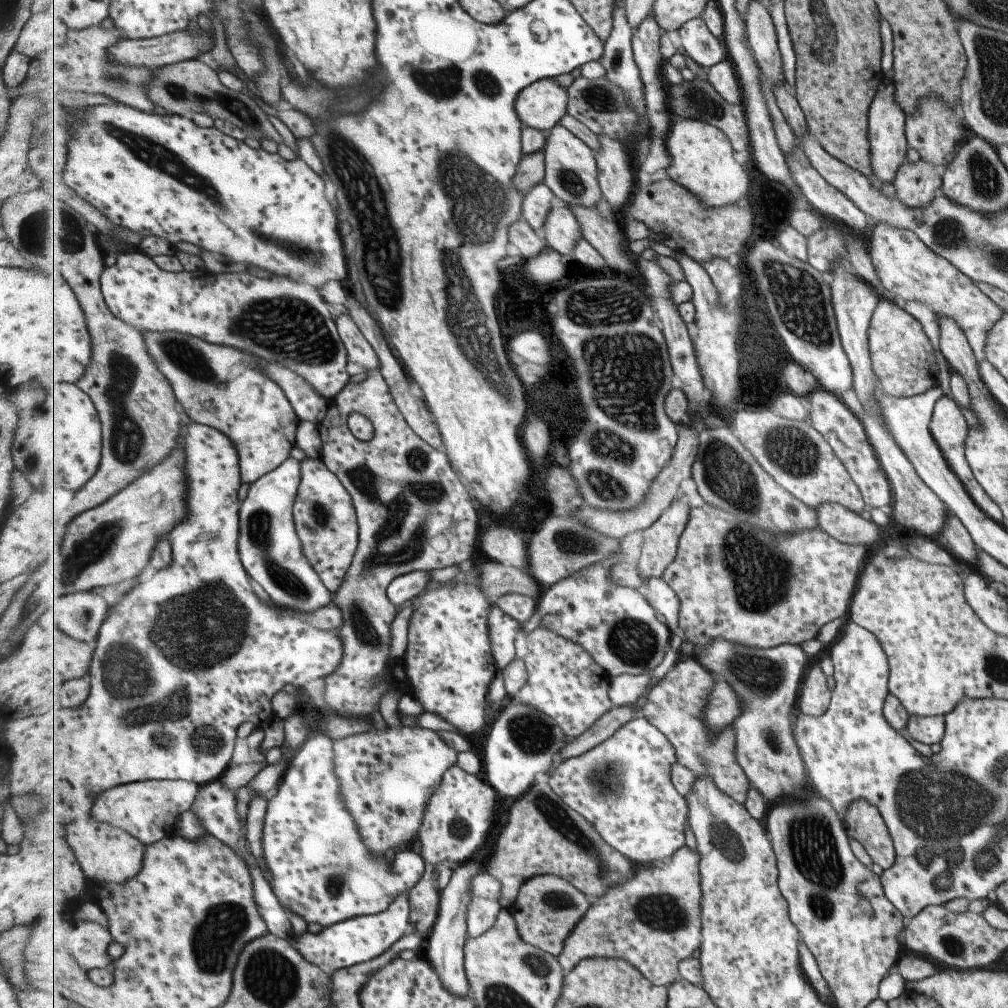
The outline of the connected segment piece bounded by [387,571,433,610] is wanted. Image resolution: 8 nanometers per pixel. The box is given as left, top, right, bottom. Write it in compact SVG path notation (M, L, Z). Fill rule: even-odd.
M414 571L413 573L399 576L388 587L389 601L399 610L399 608L410 604L417 596L423 594L431 585L431 582L433 581L429 579L427 571Z

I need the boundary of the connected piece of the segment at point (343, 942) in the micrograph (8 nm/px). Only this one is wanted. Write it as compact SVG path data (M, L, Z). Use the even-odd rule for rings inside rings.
M403 892L383 913L364 915L342 921L318 934L305 932L294 945L300 954L311 963L319 966L327 975L333 975L340 969L362 965L375 958L382 957L404 937L410 925L410 894Z

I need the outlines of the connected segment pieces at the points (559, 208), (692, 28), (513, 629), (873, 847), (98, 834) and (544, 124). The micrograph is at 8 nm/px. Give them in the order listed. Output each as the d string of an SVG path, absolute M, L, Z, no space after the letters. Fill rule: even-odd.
M558 203L548 215L543 238L548 247L563 255L573 256L575 246L582 236L582 227L569 206Z
M702 17L687 22L678 33L683 50L697 65L711 69L729 60L726 46L714 36Z
M496 604L489 614L489 638L494 648L495 666L504 669L509 662L515 660L515 642L517 642L517 629L521 624L509 614L503 613Z
M853 799L844 806L840 823L848 838L857 841L869 859L881 867L891 867L894 860L892 841L878 809L864 799Z
M94 818L74 819L65 826L65 840L74 851L74 856L87 874L87 878L95 882L125 883L142 870L147 846L129 832Z
M553 79L538 81L527 89L524 89L517 98L515 109L521 123L543 132L550 132L568 112L568 90L561 88Z

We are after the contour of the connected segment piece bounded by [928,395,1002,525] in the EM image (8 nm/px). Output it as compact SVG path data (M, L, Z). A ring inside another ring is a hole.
M941 396L932 409L932 416L928 423L928 430L931 439L939 450L940 456L946 463L948 470L959 480L963 489L967 492L968 498L973 502L976 508L979 508L985 517L993 520L1001 525L1000 509L986 496L981 486L973 478L970 467L964 458L964 441L968 434L965 418L961 415L961 410L956 406L955 402L947 396Z

